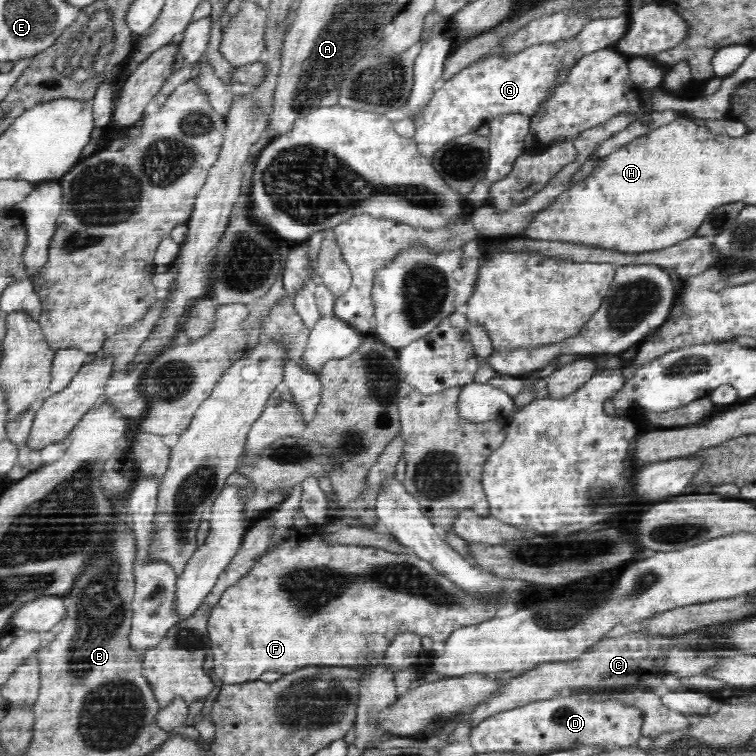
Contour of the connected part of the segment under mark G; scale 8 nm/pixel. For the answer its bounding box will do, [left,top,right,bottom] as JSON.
[415,14,628,159]

